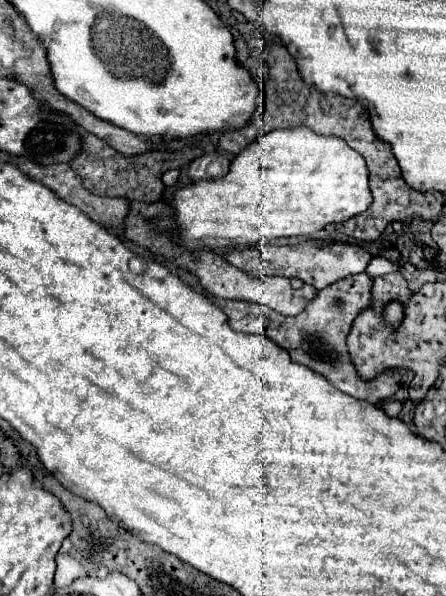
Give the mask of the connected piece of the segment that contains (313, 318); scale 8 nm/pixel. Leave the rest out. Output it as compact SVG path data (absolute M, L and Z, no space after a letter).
M361 272L357 276L347 276L347 278L319 290L317 298L297 316L283 316L275 310L267 310L265 306L253 304L253 302L221 300L215 296L211 296L211 300L215 300L223 308L223 312L229 318L229 326L235 328L237 332L261 334L261 336L273 340L275 344L279 344L281 348L285 348L291 354L293 362L299 362L299 364L309 366L311 370L319 372L337 390L375 404L381 398L389 398L395 394L395 390L401 382L401 374L397 370L385 370L383 374L379 374L373 380L361 380L351 364L347 344L345 344L345 338L349 334L349 328L351 328L355 316L363 308L369 306L371 286L373 286L373 280L367 276L367 272Z

